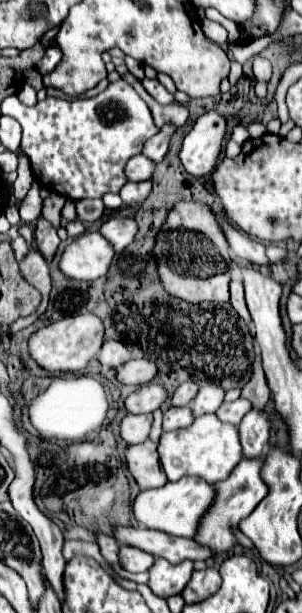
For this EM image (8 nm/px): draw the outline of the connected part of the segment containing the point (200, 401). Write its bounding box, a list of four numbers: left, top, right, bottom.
[190,384,226,416]

